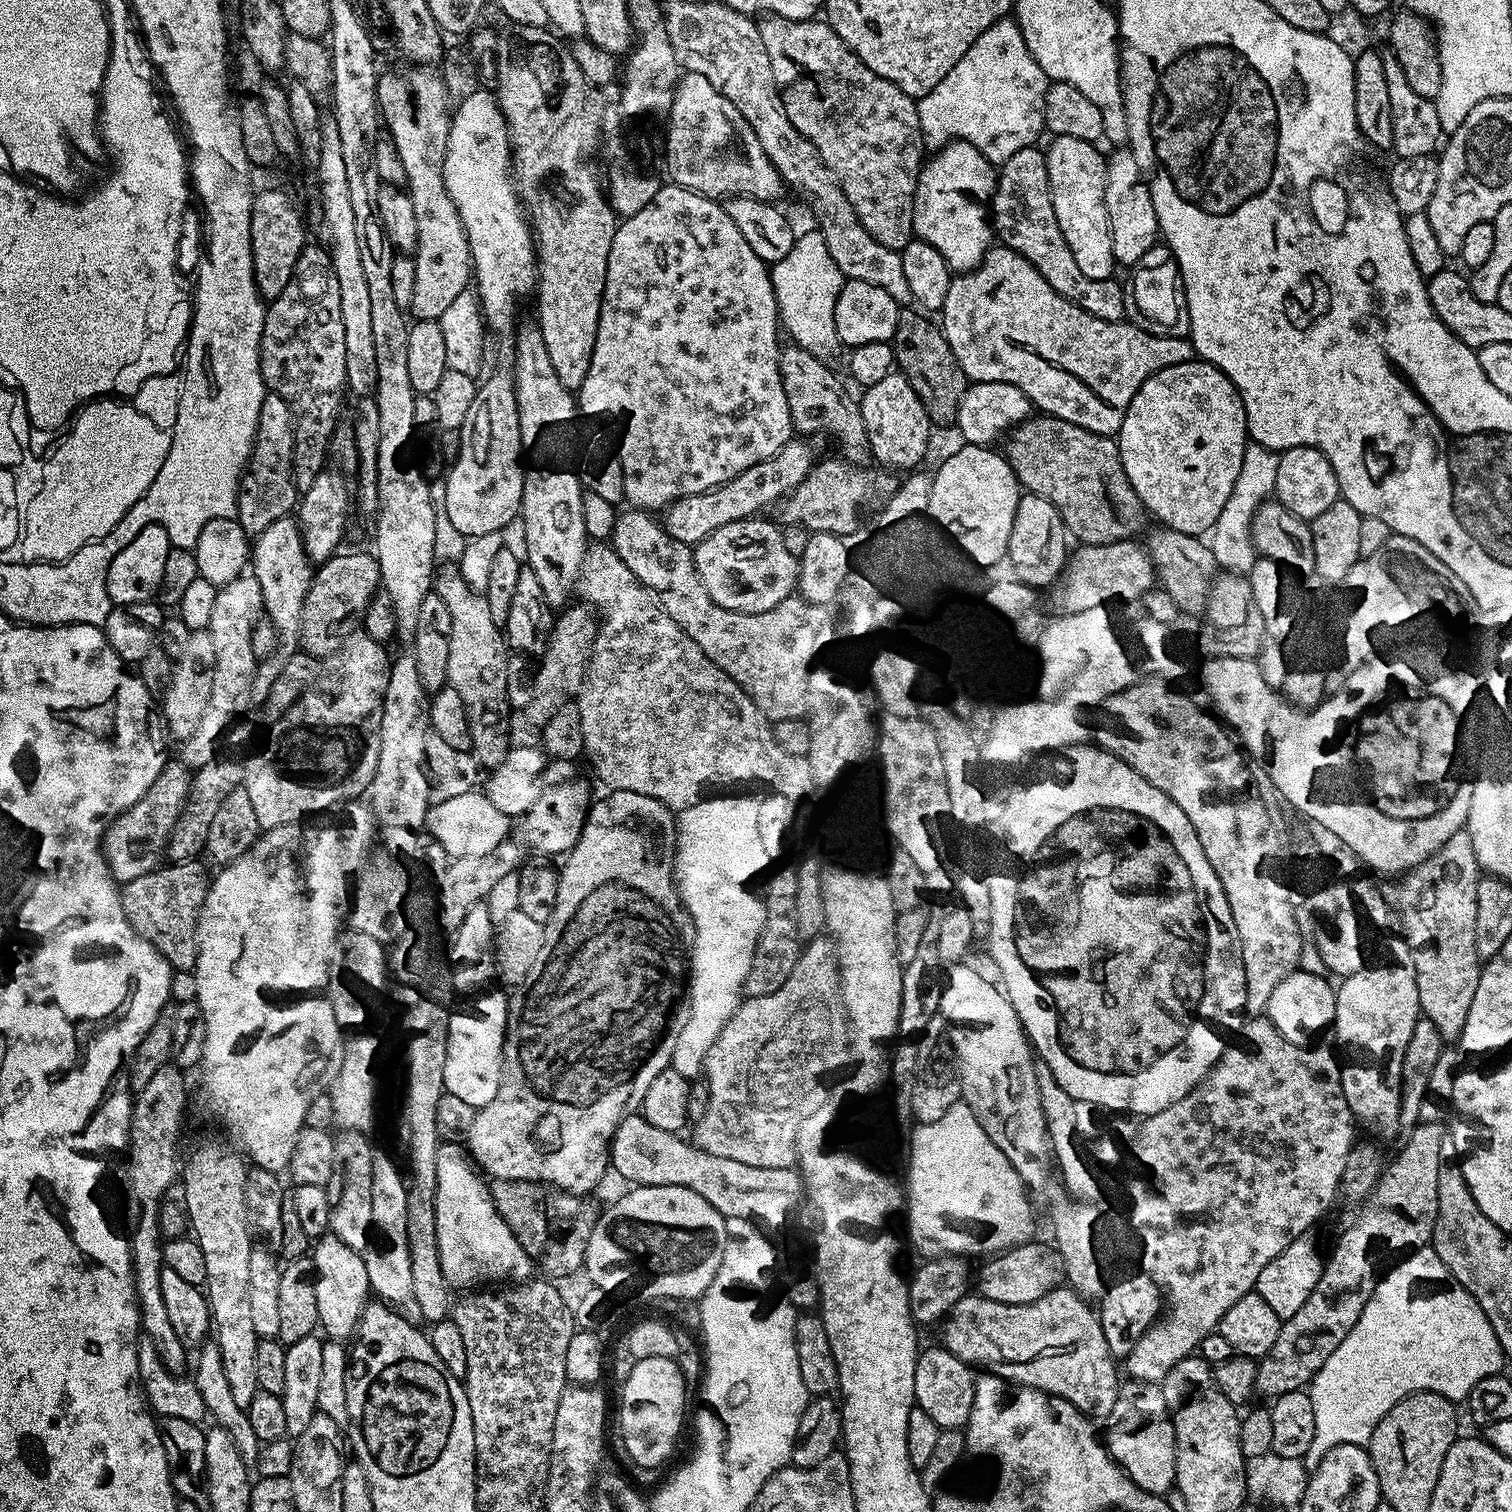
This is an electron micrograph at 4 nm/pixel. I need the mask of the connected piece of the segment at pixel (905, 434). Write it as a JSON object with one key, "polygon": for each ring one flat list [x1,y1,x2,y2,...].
{"polygon":[[893,370,882,378,882,382,867,385,863,392,864,397,860,396,858,401,869,449,873,453,912,452,914,459,922,459,928,452,928,431,933,431,934,425,907,378,898,370]]}

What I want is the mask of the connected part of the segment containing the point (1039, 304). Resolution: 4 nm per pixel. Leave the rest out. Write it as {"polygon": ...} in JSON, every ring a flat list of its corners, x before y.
{"polygon":[[1003,246,989,248,987,254,984,255,984,261,971,272,953,275,950,282,950,294,946,294,946,302,942,309,943,316,944,337,946,342,950,342,950,350,954,350,954,358,958,358,958,366,962,366,969,381,1010,382,1010,386,1018,386,1018,390,1022,390,1022,394,1026,394,1041,413,1057,416,1066,422,1074,422,1074,426,1082,426,1100,436,1112,436,1119,433,1122,418,1126,418,1126,410,1130,406,1134,394,1138,394,1142,382,1146,382,1146,378,1150,378,1155,372,1166,366,1178,366,1182,362,1193,359,1194,356,1191,339,1183,336,1162,336,1148,331,1139,323,1136,325,1128,324,1129,322,1110,322,1102,318,1094,318,1094,314,1082,310,1074,302,1062,298,1062,294,1058,294,1058,290,1054,290,1054,286,1050,286,1050,282,1046,282,1046,278,1042,278,1040,271,1026,258,1022,258,1022,254,1018,254,1013,248]]}

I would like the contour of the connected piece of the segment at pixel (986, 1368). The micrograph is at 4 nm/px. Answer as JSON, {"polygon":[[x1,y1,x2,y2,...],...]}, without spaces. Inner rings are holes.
{"polygon":[[1055,1288,1050,1290,1050,1294,1042,1294,1042,1298,1025,1304,994,1302,979,1294,969,1294,952,1307,942,1321,942,1327,943,1347,973,1369,1000,1376,1021,1388,1037,1388,1047,1396,1062,1398,1089,1418,1106,1418,1114,1410,1114,1402,1118,1398,1117,1361,1110,1346,1106,1346,1106,1334,1102,1334,1100,1317,1093,1305,1082,1299,1072,1288]]}

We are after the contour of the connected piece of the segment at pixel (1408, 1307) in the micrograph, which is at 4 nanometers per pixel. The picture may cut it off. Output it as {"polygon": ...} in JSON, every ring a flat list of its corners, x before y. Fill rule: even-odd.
{"polygon":[[1430,1246,1409,1252,1381,1276,1372,1292,1372,1300,1366,1302,1366,1310,1362,1310,1362,1318,1358,1318,1354,1330,1342,1338,1340,1348,1322,1362,1322,1370,1318,1370,1310,1385,1316,1437,1306,1457,1307,1467,1317,1468,1324,1454,1339,1444,1363,1445,1381,1417,1404,1396,1421,1390,1434,1390,1449,1398,1467,1397,1468,1389,1478,1386,1482,1378,1490,1378,1501,1371,1500,1360,1500,1343,1492,1333,1484,1311,1476,1307,1470,1293,1453,1282,1442,1258,1438,1258]]}

